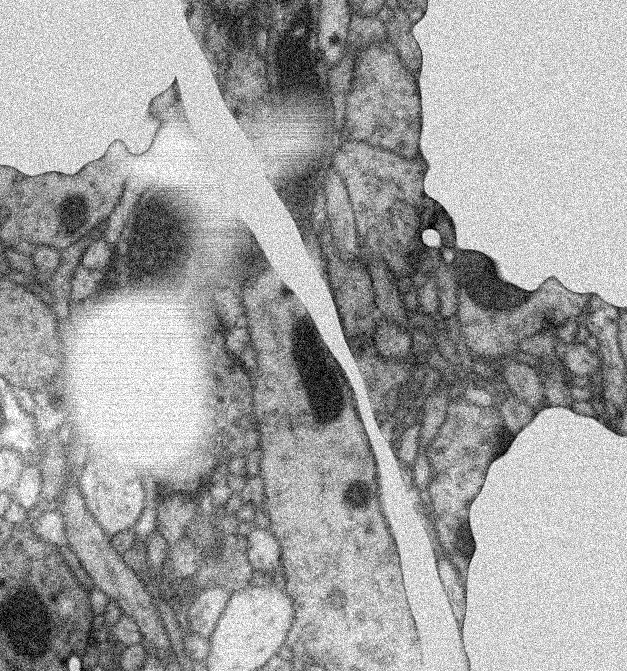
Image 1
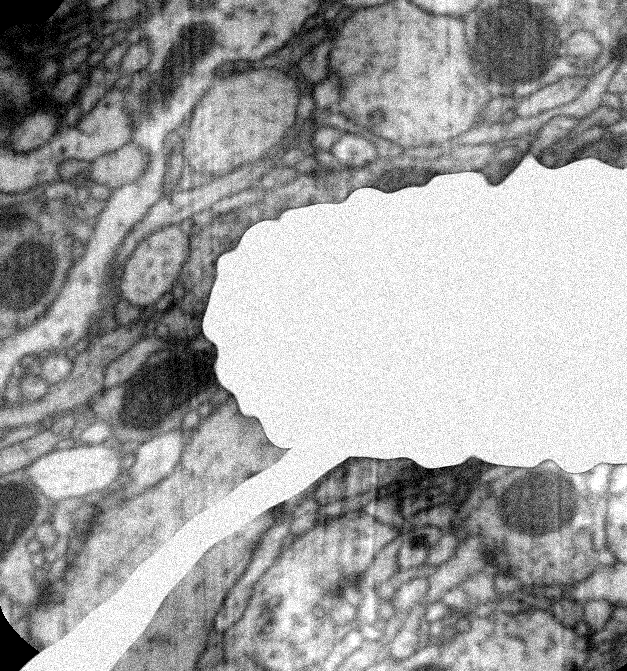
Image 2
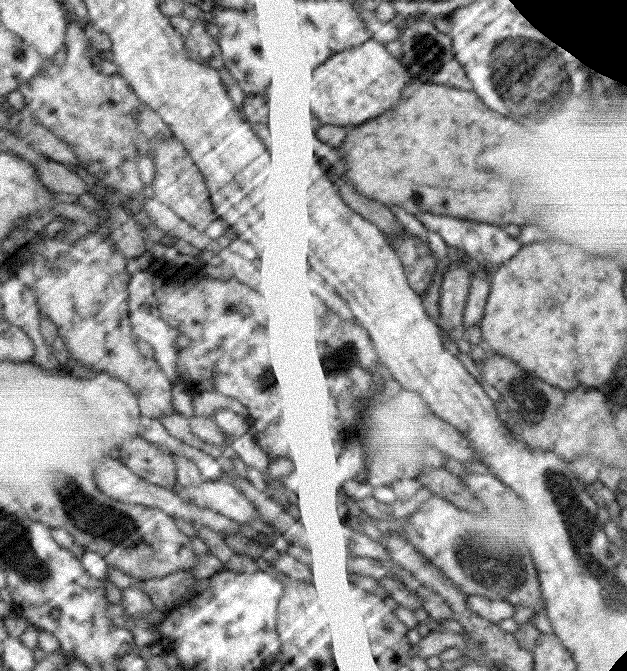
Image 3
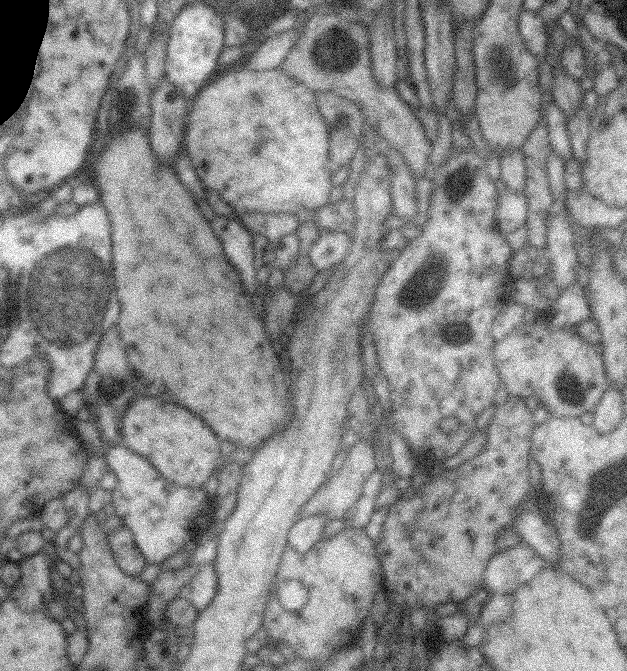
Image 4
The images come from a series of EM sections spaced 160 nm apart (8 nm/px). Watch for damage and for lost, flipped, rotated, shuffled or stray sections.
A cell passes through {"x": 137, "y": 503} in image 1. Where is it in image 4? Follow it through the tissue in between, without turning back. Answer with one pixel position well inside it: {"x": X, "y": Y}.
{"x": 184, "y": 451}

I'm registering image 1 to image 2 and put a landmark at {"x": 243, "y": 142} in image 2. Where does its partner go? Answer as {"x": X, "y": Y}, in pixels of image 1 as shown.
{"x": 45, "y": 342}

